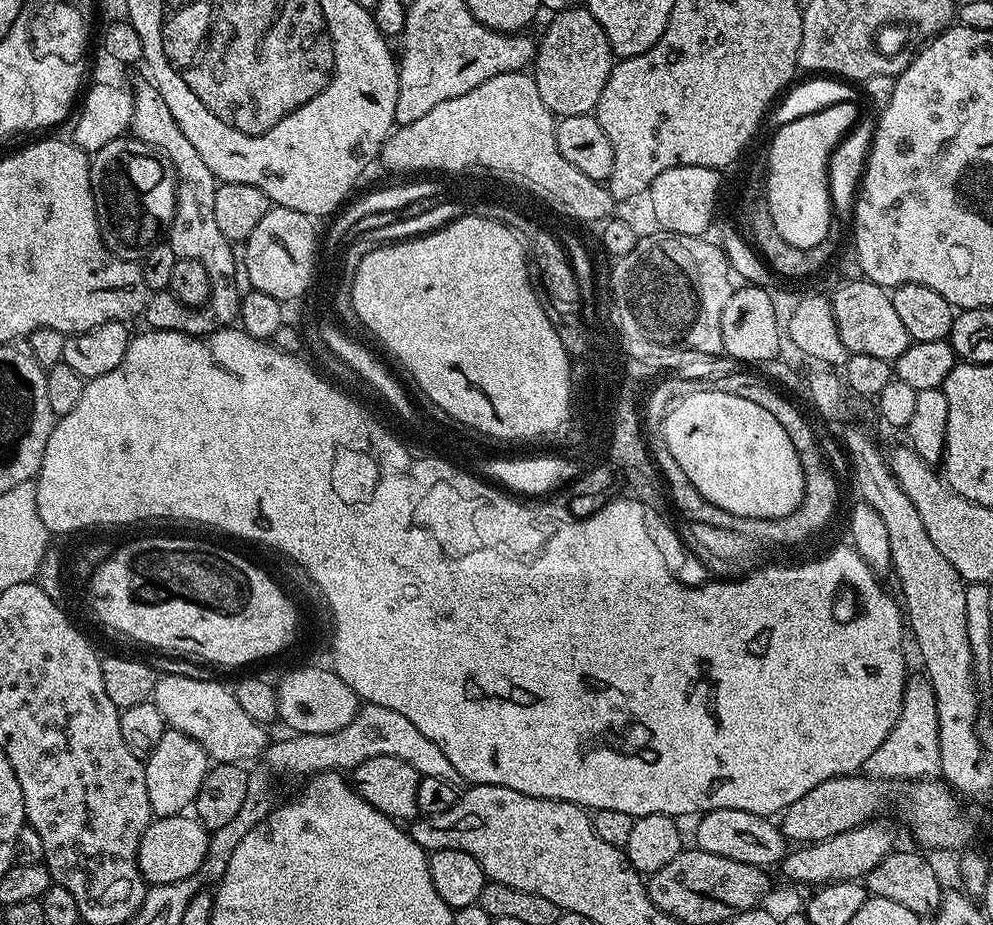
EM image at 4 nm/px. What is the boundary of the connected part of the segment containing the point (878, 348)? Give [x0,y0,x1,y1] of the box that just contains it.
[830,280,910,362]

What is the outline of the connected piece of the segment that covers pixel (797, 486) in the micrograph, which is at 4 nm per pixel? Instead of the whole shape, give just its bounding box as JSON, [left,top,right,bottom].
[668,390,804,520]

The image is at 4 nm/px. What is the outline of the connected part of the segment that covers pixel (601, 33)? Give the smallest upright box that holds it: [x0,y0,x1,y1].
[534,6,614,117]

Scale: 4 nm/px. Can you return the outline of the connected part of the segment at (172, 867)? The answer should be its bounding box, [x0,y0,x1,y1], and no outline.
[138,814,209,885]

